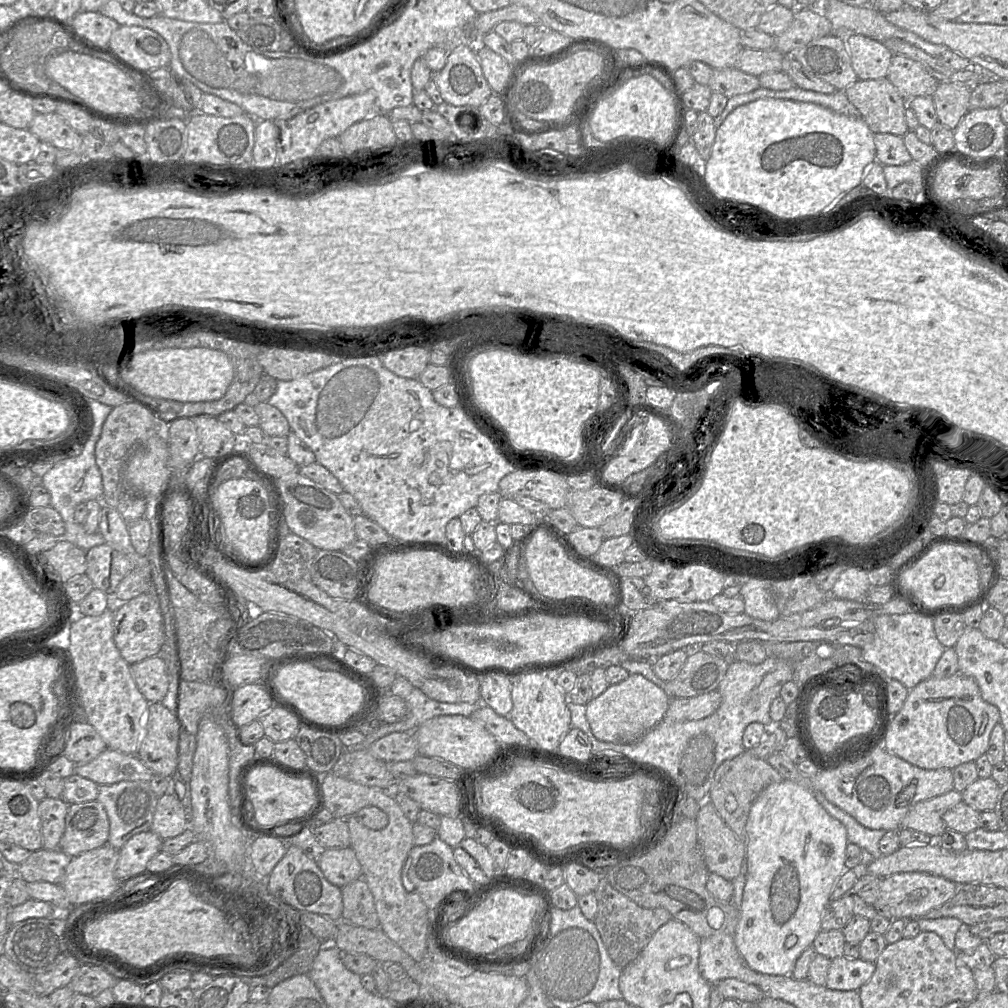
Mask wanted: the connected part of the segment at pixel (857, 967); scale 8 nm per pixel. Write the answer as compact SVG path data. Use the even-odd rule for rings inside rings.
M837 957L831 960L825 986L832 990L859 991L870 980L875 968L875 962Z

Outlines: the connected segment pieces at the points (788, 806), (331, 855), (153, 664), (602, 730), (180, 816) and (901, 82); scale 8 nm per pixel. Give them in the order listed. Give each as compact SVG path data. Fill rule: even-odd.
M790 780L766 786L753 802L746 822L746 883L734 943L747 966L769 975L791 975L801 953L821 931L821 917L837 879L846 869L846 827L817 801L813 791Z
M351 847L327 848L317 863L325 878L339 888L362 878L362 867Z
M153 656L130 665L135 684L149 703L161 702L168 691L167 665L161 656Z
M641 674L629 677L609 687L586 704L586 719L594 736L602 742L629 744L661 722L670 703L669 695Z
M166 793L158 798L151 831L166 840L181 835L188 826L185 811L175 795Z
M898 54L892 57L887 78L905 101L918 96L933 96L939 83L921 64Z

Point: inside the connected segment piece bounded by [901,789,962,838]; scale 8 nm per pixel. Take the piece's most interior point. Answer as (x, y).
(926, 816)

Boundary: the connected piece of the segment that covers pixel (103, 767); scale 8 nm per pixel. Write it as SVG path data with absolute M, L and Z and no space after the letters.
M106 749L97 758L84 765L75 765L75 774L98 785L111 785L121 781L145 781L155 775L137 755Z

